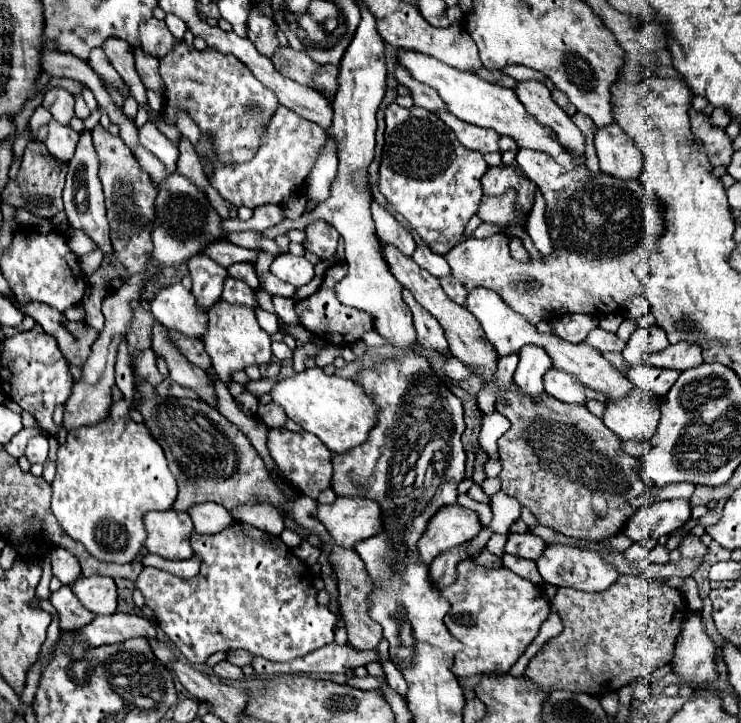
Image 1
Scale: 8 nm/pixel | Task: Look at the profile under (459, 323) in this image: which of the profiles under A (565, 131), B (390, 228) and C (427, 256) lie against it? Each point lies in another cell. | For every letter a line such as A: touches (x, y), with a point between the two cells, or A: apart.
A: touches (449, 296)
B: touches (395, 246)
C: touches (425, 269)

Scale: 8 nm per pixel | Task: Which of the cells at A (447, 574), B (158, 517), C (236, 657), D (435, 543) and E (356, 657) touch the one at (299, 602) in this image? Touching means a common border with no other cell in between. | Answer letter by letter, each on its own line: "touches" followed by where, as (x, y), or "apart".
A: apart
B: touches (191, 543)
C: touches (243, 648)
D: apart
E: touches (294, 658)

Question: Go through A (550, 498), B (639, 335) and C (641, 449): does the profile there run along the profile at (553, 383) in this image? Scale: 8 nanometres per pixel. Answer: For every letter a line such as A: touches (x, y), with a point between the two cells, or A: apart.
A: touches (562, 400)
B: apart
C: apart

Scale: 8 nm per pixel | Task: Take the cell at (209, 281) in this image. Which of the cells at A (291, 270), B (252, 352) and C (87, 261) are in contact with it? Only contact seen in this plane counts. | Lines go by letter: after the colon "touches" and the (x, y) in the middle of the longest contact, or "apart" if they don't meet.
A: apart
B: touches (213, 304)
C: apart

